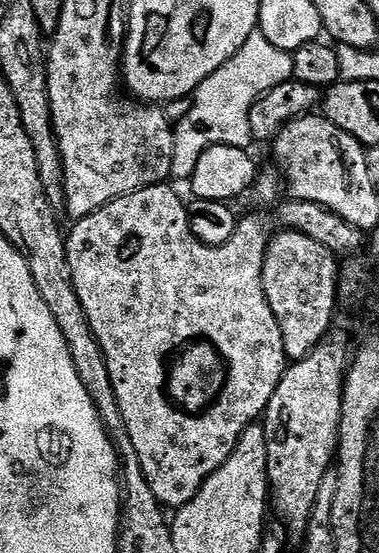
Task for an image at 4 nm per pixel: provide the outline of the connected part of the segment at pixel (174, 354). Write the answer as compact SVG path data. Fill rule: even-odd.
M170 185L146 187L142 191L133 191L119 199L104 205L96 213L77 220L74 228L65 236L66 256L72 269L72 281L84 305L84 313L88 317L88 325L92 325L92 333L100 345L106 358L108 373L112 377L112 389L116 389L118 412L122 414L122 427L130 438L130 447L134 450L133 458L142 471L144 481L148 481L148 489L158 498L158 502L166 509L183 507L224 465L238 439L249 427L255 426L265 416L268 401L272 401L272 393L276 393L276 385L280 385L280 377L284 377L288 360L284 353L284 337L280 333L280 325L268 305L262 292L262 266L266 256L266 247L272 238L272 231L258 215L239 218L238 227L232 237L219 247L206 247L192 233L188 225L187 204L170 188Z

